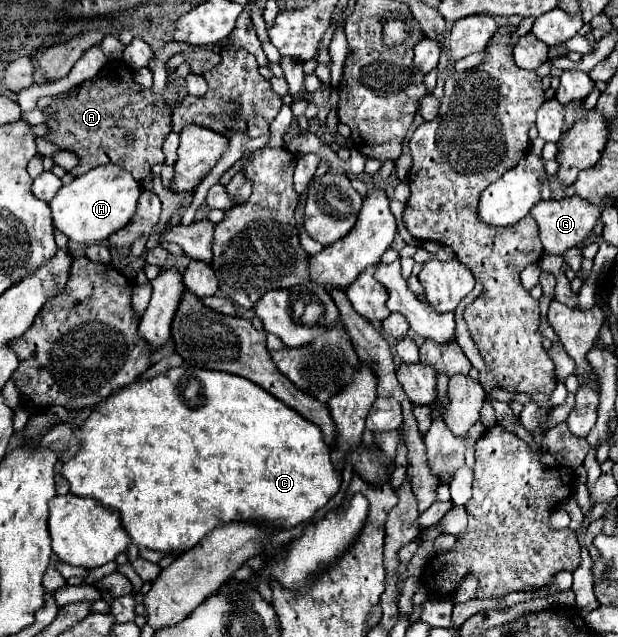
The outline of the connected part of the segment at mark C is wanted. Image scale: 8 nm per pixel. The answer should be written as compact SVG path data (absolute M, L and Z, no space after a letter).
M191 366L171 368L165 374L159 374L151 380L133 382L125 386L125 390L115 392L111 398L99 404L99 408L81 424L79 428L81 448L75 458L63 464L61 474L71 486L71 494L83 498L95 498L103 506L115 508L121 512L121 522L137 546L145 546L157 552L185 552L191 550L201 538L205 538L211 530L227 524L227 522L255 522L261 528L269 528L271 532L277 530L291 530L303 522L309 522L317 510L321 510L329 498L333 498L341 486L341 472L331 462L331 450L323 440L319 426L305 420L295 410L287 408L281 400L267 394L261 386L253 384L247 378L217 372L217 370L201 370Z

